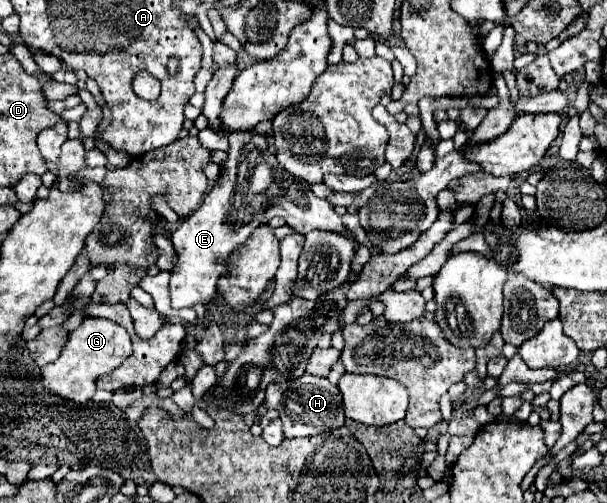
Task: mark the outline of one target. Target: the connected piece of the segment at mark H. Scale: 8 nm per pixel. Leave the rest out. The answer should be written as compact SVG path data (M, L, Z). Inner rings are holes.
M303 374L301 378L295 378L291 382L271 384L267 388L265 404L269 408L275 408L281 412L285 438L297 438L297 436L307 438L307 436L325 434L335 428L341 428L345 422L339 388L335 384L331 384L327 378L319 378L319 376L311 376L311 374Z

